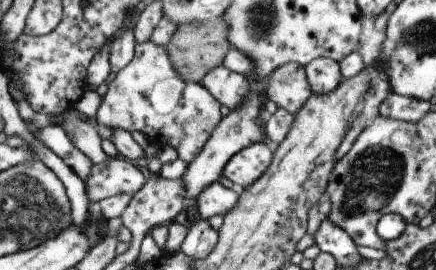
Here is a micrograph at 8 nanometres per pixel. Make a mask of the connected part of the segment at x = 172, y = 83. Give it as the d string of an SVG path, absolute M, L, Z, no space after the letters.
M146 41L134 44L134 58L120 69L108 84L106 92L100 99L95 117L98 125L109 128L121 128L129 133L139 131L147 140L157 147L171 146L176 151L176 157L185 163L193 161L215 126L222 118L219 114L220 103L199 83L183 81L170 64L163 46Z

